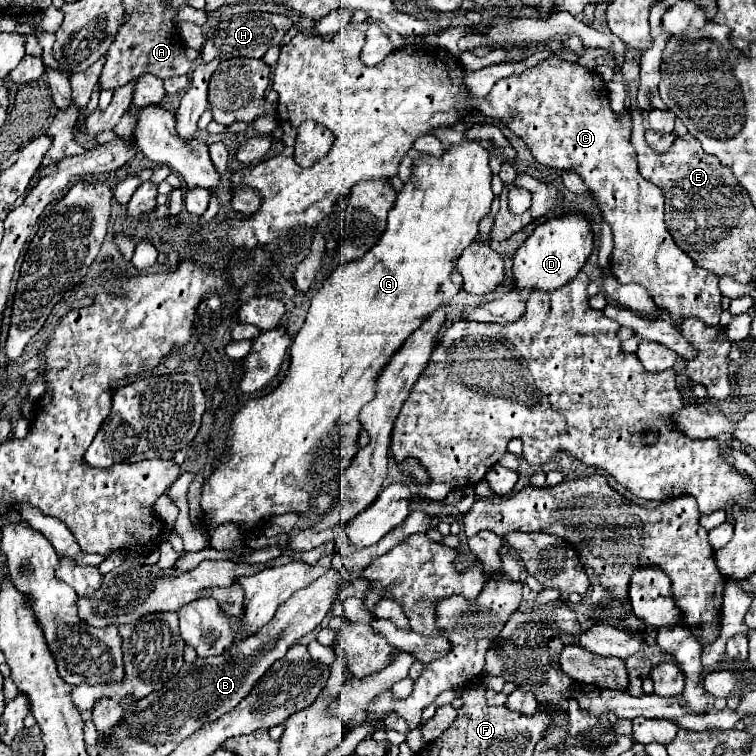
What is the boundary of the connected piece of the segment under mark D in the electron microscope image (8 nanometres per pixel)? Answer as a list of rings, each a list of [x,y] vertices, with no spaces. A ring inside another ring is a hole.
[[[566,213],[538,225],[514,255],[514,289],[554,291],[572,281],[594,249],[594,233],[582,213]]]

